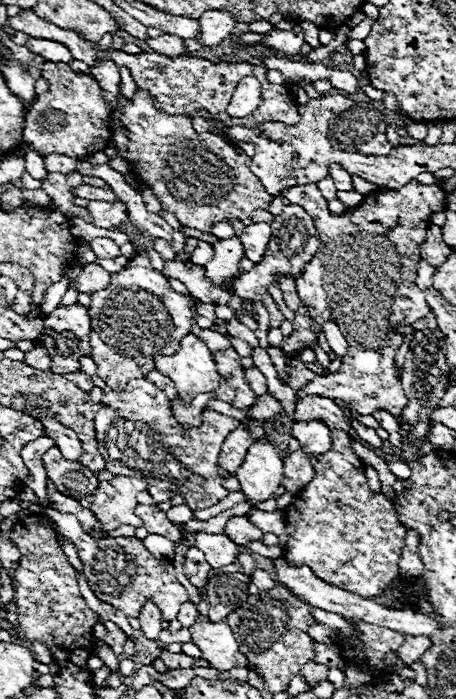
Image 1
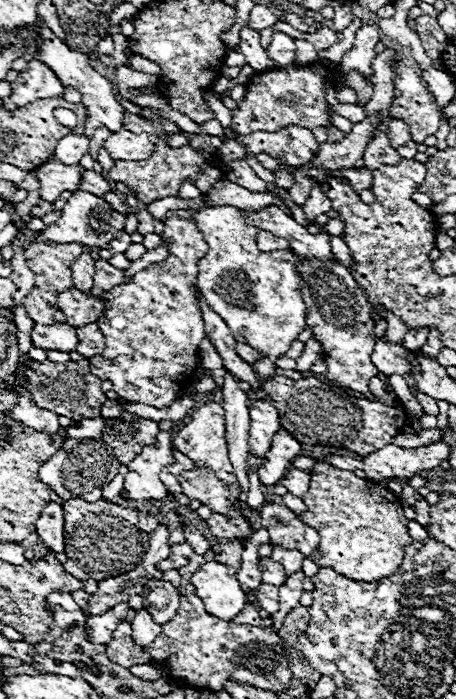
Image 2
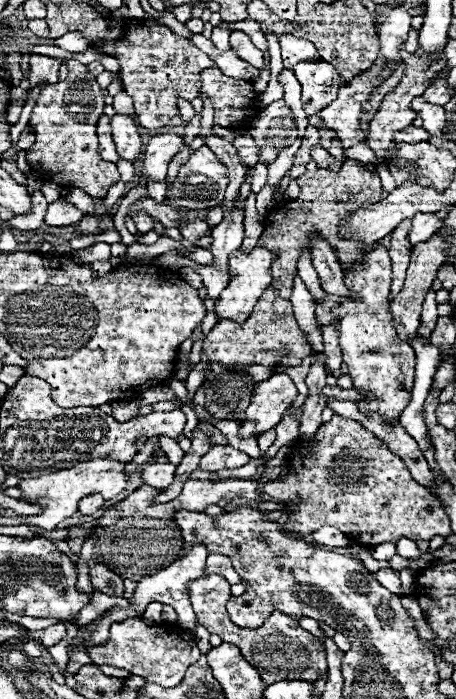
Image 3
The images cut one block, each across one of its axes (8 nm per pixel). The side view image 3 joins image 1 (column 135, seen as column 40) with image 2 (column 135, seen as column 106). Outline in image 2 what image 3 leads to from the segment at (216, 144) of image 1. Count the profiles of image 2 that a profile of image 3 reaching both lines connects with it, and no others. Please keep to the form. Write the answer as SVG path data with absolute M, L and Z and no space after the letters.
M168 136L160 138L160 142L156 144L156 152L148 160L138 160L138 162L118 160L118 162L114 162L114 166L108 172L108 178L114 182L124 182L128 188L132 188L136 192L138 200L142 200L144 204L150 204L150 202L166 198L166 196L178 196L178 186L184 180L192 180L192 182L196 180L200 164L206 160L206 156L198 154L190 146L170 148L170 146L166 146L166 140L168 140Z

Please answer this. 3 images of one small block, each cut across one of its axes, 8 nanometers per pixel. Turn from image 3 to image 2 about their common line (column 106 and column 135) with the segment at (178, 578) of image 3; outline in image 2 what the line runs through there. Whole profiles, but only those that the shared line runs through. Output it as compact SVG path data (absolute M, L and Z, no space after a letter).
M146 608L136 610L136 616L132 620L132 630L134 630L134 640L136 644L144 646L156 640L156 636L162 632L162 624L154 622L152 614Z

